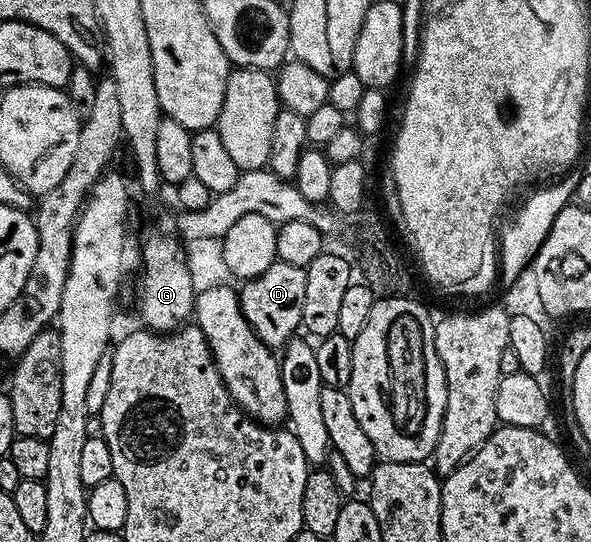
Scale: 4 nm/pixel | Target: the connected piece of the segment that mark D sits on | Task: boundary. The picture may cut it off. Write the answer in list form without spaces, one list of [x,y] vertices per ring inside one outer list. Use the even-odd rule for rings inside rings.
[[[275,260],[260,276],[247,278],[238,290],[238,303],[248,324],[265,346],[281,348],[299,333],[304,312],[304,291],[308,276],[304,266],[284,264]]]

